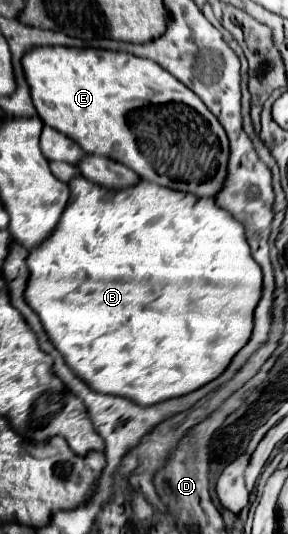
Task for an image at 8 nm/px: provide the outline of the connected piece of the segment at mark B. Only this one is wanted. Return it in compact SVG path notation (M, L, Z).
M83 175L75 177L69 185L71 185L71 199L61 215L57 229L39 247L35 247L29 253L27 265L31 275L29 275L25 299L41 317L45 331L49 333L53 345L63 355L71 371L77 377L85 379L85 383L93 391L99 391L103 395L109 393L115 397L125 397L137 405L157 405L161 401L187 395L203 387L207 381L217 379L229 367L231 359L247 345L247 339L251 337L253 331L253 313L261 299L263 273L261 267L255 263L255 259L251 259L243 225L235 221L231 213L217 207L213 199L171 191L167 187L149 181L139 181L137 185L115 193L113 191L109 193L103 187L87 181Z

